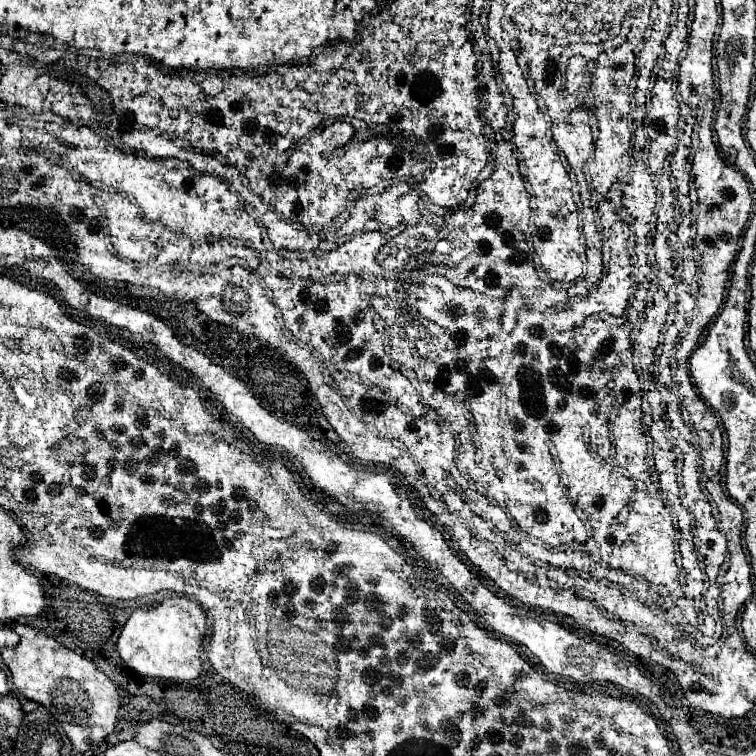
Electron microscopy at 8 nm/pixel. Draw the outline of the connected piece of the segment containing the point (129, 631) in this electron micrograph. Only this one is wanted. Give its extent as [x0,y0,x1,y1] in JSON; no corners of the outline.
[118,598,206,682]

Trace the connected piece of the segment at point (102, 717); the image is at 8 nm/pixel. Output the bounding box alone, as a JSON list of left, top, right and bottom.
[1,624,121,750]

